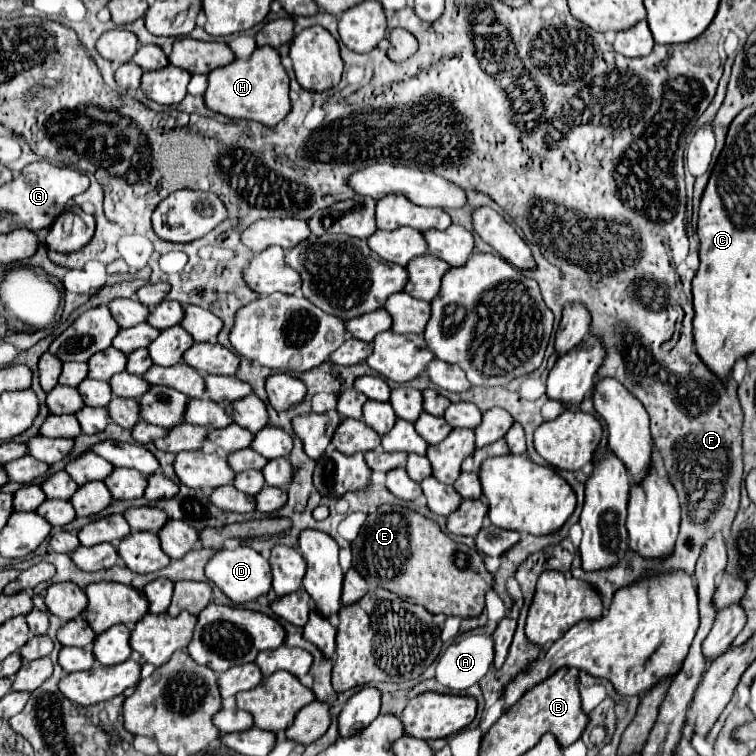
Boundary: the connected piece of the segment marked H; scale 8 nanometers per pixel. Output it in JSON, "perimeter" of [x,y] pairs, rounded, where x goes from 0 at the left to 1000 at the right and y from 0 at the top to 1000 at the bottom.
{"perimeter":[[[356,61],[337,63],[337,69],[327,79],[311,77],[306,85],[276,95],[274,106],[276,106],[276,114],[269,127],[271,140],[303,156],[324,156],[324,159],[345,161],[351,167],[364,167],[385,146],[382,101],[372,87],[372,79],[364,63],[356,63]]]}

